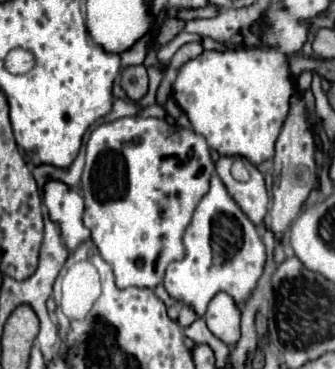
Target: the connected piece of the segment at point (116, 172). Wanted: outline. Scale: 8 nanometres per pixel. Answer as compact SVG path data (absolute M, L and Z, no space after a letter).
M118 118L100 124L90 134L86 144L86 166L80 182L86 204L84 226L92 230L92 242L98 246L102 258L112 266L118 288L156 288L164 278L166 266L184 258L182 234L192 220L196 204L208 192L212 172L214 162L204 136L160 118Z

